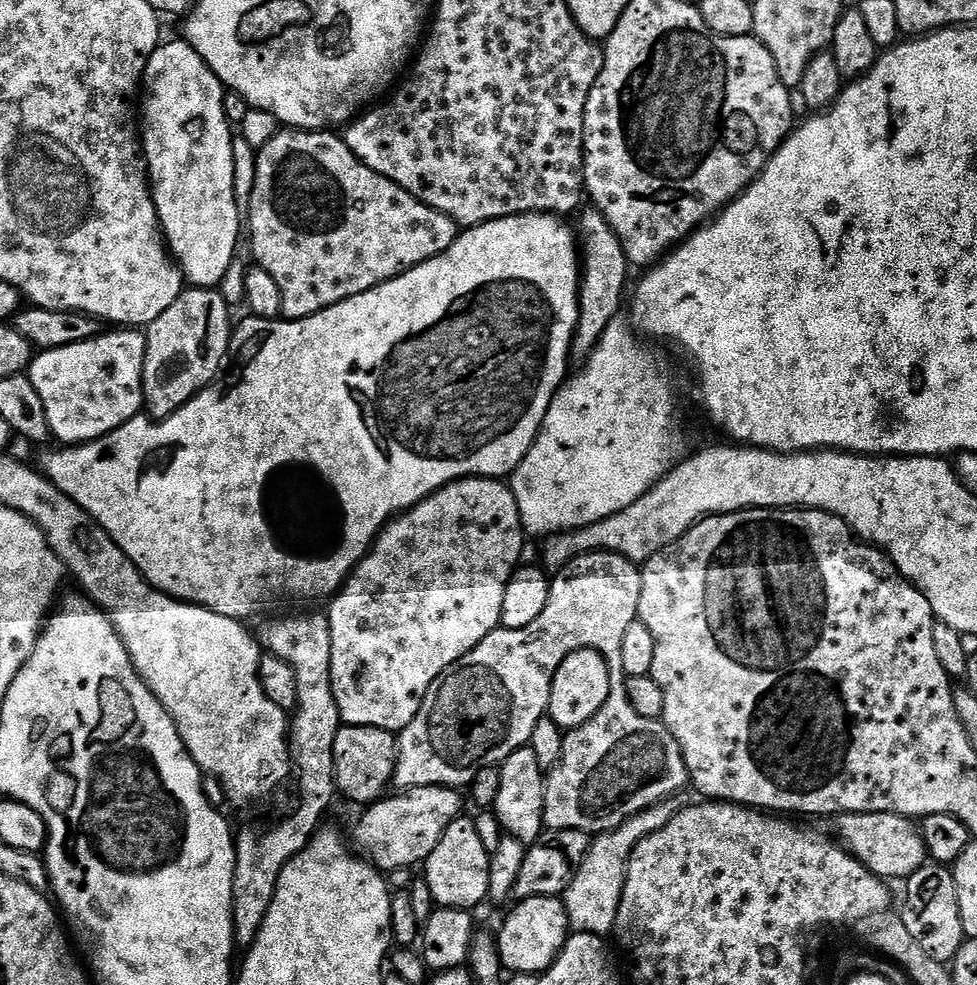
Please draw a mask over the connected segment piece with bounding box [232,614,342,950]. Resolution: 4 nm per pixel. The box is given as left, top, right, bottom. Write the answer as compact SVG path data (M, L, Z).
M327 615L288 616L285 620L272 620L258 632L258 640L271 655L282 658L282 662L290 665L296 678L296 707L290 716L290 751L298 776L300 772L300 805L281 824L274 825L261 836L244 832L235 837L232 934L235 943L239 947L241 944L244 950L256 941L258 930L262 930L262 922L266 922L266 910L270 910L270 902L274 902L274 890L286 862L294 859L312 841L321 827L320 819L327 814L332 799L337 799L334 738L342 727L332 693Z

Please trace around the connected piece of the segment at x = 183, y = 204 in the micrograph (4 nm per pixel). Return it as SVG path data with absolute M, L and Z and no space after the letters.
M177 38L177 40L170 41L169 44L168 41L161 43L160 47L154 50L154 54L150 58L150 62L144 71L142 92L143 95L146 94L148 98L144 104L144 108L142 104L140 110L144 157L148 164L149 181L152 183L152 198L155 202L156 216L159 218L160 226L165 236L166 246L169 253L176 261L181 275L184 276L185 281L189 285L198 288L212 288L214 282L223 280L224 275L235 261L236 256L234 256L234 254L236 252L238 238L242 235L242 229L239 226L238 213L235 209L234 202L234 132L231 123L224 114L223 106L223 98L226 89L224 85L221 84L220 79L210 70L210 66L206 66L206 62L198 54L198 50L191 48L187 40Z

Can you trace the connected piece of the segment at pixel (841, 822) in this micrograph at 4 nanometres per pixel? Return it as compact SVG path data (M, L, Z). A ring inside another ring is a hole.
M846 812L835 824L844 851L849 852L867 872L873 872L885 882L907 881L926 863L921 829L909 817L895 816L893 812Z

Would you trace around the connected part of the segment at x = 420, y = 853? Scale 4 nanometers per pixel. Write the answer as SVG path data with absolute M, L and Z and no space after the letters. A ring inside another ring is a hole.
M426 786L409 788L396 795L400 796L389 795L377 800L375 804L367 805L361 811L364 813L361 814L352 836L350 832L355 851L384 874L400 868L411 869L414 864L423 865L434 846L438 846L445 830L463 813L462 794L457 789Z

